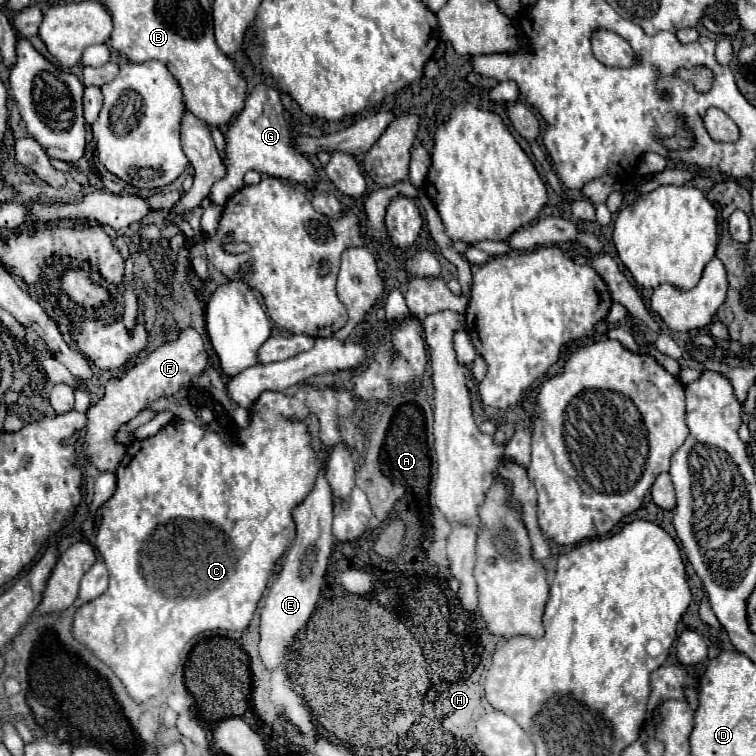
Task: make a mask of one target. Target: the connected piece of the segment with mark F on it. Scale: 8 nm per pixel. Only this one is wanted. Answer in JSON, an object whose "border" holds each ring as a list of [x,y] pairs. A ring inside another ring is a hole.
{"border":[[[181,329],[179,337],[169,343],[163,343],[159,349],[149,353],[139,365],[131,367],[119,379],[109,381],[105,387],[105,397],[89,407],[87,411],[87,437],[85,437],[85,455],[93,461],[93,465],[101,471],[115,471],[126,453],[127,448],[115,441],[115,431],[119,425],[133,419],[159,397],[172,396],[183,387],[189,385],[195,377],[199,377],[207,367],[207,351],[203,337],[193,329]]]}

